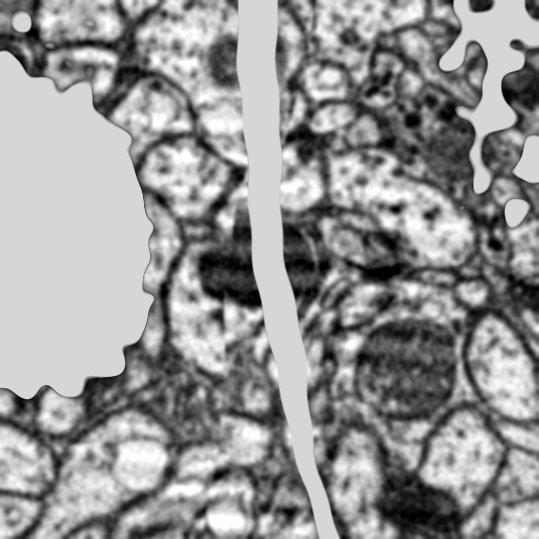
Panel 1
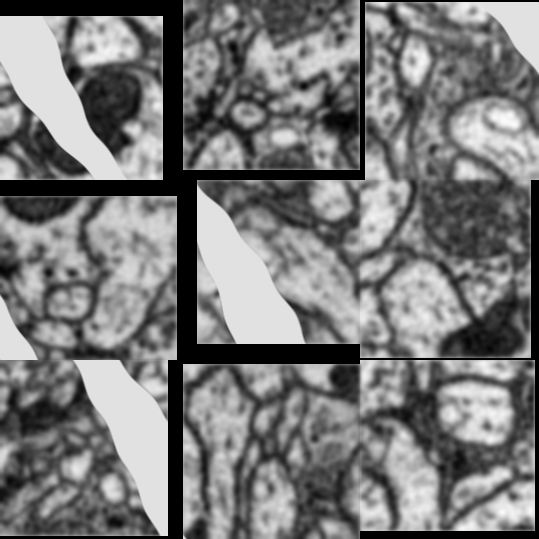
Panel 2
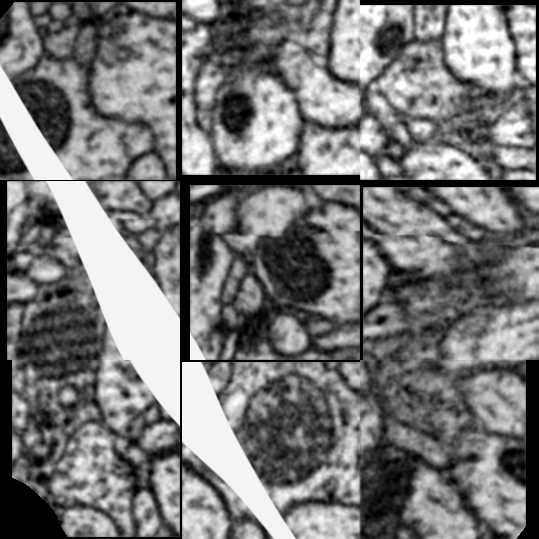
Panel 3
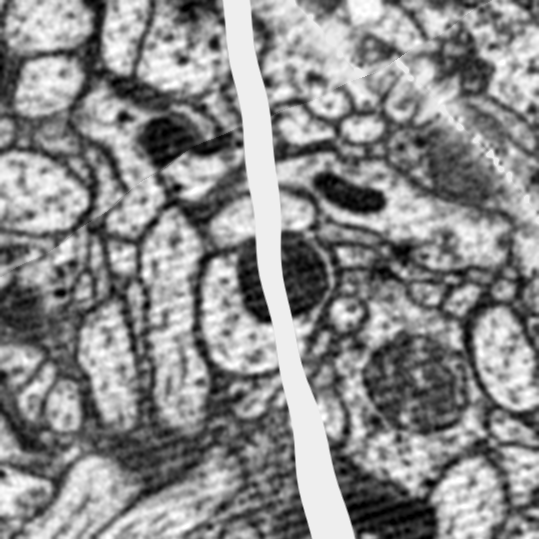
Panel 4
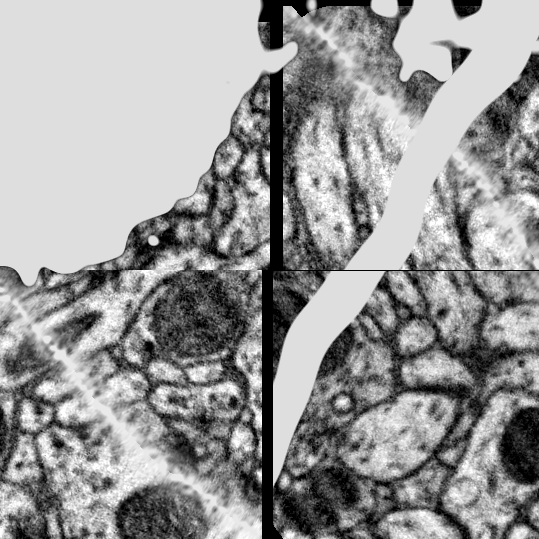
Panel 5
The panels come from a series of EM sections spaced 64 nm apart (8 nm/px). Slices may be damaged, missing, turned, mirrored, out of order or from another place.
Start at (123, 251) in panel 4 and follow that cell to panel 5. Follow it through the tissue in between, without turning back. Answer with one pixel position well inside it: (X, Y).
(415, 334)

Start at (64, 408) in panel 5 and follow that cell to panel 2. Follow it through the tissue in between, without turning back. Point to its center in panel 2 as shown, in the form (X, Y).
(69, 304)

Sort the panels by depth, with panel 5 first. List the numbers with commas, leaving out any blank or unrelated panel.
5, 4, 3, 2, 1

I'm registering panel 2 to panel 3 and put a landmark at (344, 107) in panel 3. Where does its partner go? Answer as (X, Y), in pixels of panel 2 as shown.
(262, 389)

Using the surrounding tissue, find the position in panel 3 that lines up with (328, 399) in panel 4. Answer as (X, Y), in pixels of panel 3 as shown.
(359, 369)

